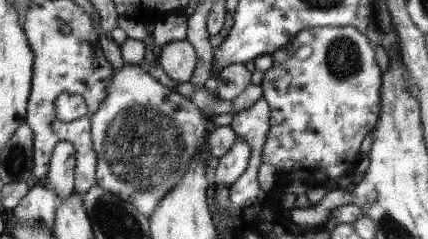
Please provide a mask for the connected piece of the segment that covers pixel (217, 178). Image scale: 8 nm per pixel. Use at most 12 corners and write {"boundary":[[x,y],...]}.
{"boundary":[[238,138],[217,159],[215,187],[229,187],[246,170],[251,149]]}

